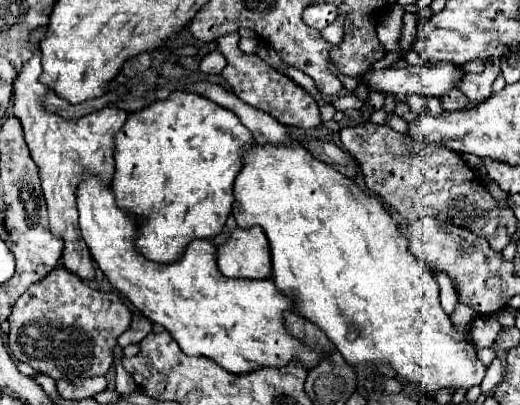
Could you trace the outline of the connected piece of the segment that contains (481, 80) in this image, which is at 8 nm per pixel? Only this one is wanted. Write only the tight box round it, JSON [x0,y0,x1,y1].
[457,60,499,104]

